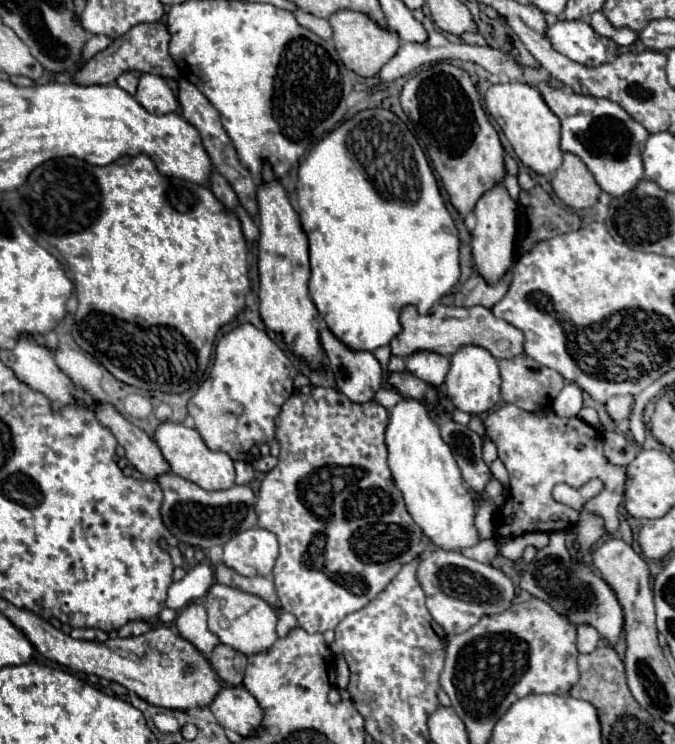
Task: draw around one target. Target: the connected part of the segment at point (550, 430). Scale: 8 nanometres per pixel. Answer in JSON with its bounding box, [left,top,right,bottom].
[484,405,626,543]

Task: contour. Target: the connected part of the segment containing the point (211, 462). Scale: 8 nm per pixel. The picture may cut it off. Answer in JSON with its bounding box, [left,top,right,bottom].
[154,421,234,491]

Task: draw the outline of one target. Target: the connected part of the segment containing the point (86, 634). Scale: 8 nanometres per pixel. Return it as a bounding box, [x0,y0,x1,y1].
[70,629,108,641]

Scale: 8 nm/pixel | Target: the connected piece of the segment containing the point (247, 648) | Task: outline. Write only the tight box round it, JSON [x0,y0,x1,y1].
[206,583,276,655]

